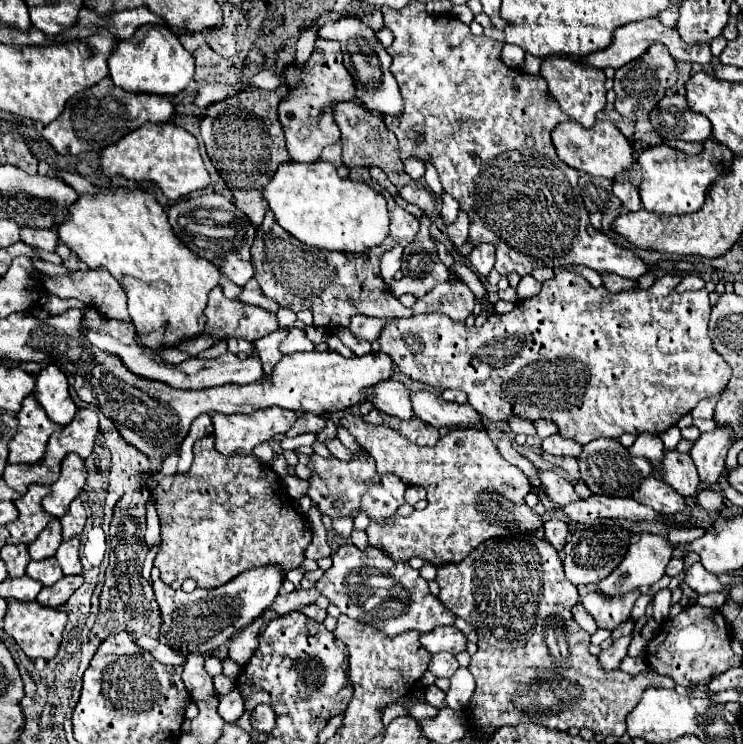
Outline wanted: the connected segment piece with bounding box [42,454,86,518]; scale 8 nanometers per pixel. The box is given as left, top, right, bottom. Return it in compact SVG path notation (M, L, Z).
M68 454L62 460L60 480L50 486L50 494L42 500L42 506L54 518L62 518L68 512L70 502L78 496L86 482L86 468L84 460L76 454Z

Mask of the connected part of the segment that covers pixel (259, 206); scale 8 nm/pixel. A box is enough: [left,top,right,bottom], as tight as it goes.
[200,84,290,226]

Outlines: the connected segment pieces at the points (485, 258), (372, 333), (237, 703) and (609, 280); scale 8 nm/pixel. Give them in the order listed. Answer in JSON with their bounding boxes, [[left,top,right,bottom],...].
[[468,244,496,276],[348,314,388,340],[218,690,244,722],[600,272,636,292]]

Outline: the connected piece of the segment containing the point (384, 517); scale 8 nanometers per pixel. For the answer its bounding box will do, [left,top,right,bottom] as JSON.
[306,446,406,524]

